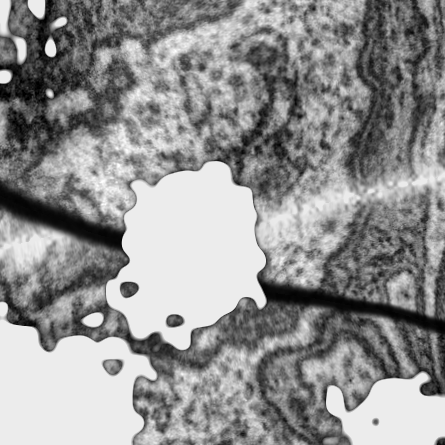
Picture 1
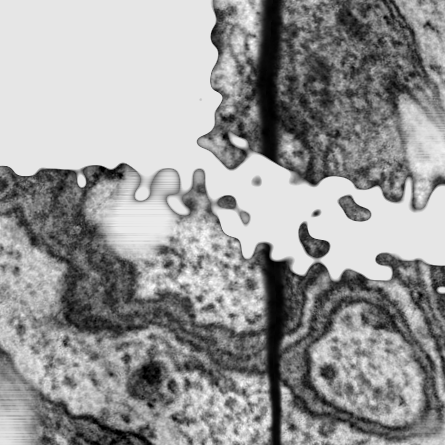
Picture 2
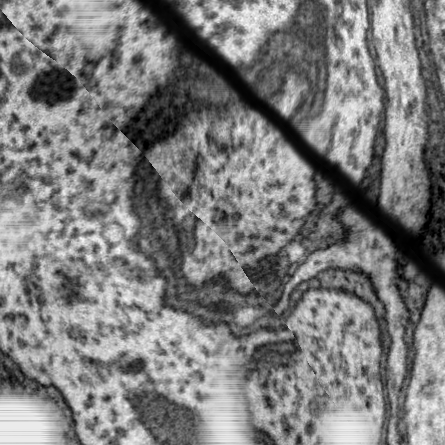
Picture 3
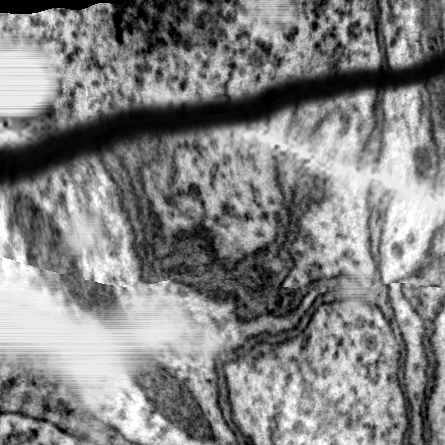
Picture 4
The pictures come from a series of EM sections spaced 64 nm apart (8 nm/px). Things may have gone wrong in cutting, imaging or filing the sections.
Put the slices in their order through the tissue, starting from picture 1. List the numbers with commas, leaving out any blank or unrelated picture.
1, 2, 3, 4

